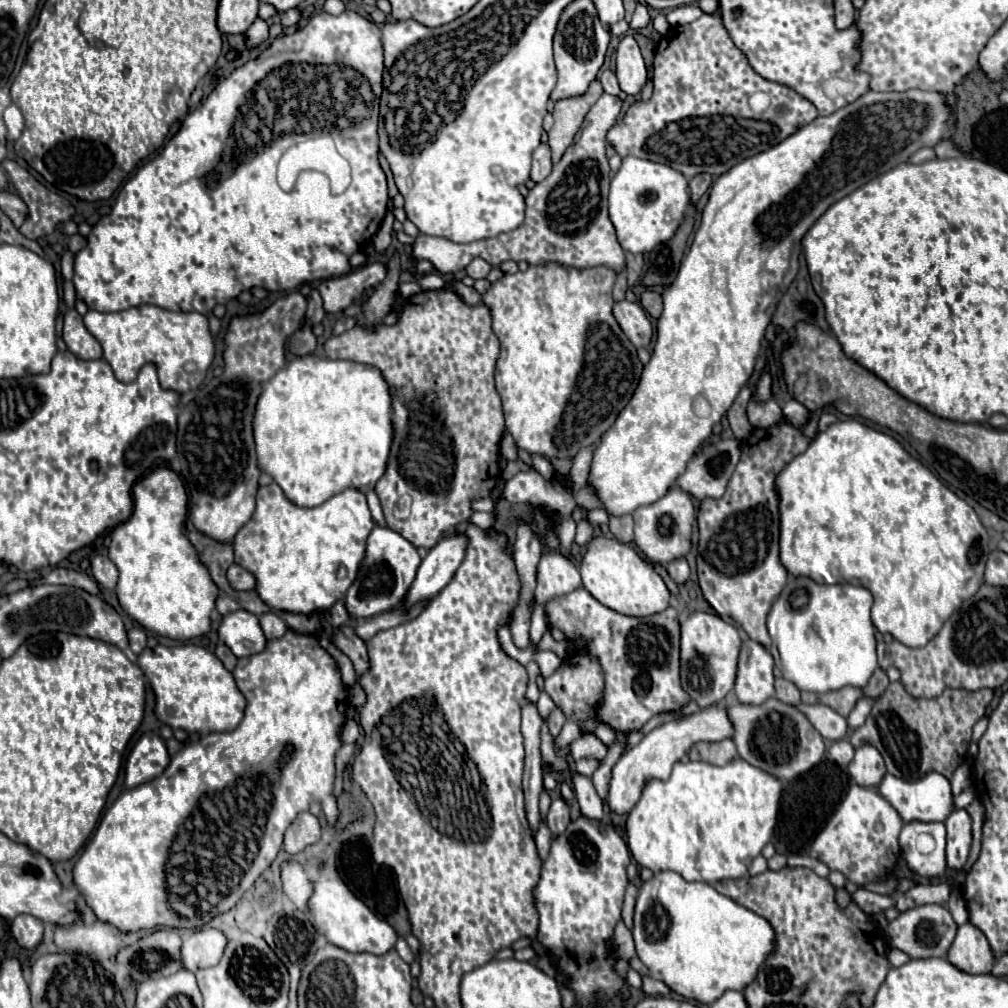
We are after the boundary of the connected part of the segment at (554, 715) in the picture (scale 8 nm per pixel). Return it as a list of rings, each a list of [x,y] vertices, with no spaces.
[[[555,708],[555,710],[545,718],[545,724],[547,724],[547,728],[551,730],[551,736],[557,738],[559,732],[561,732],[561,728],[563,728],[563,724],[565,724],[565,716],[563,716],[563,712],[561,712],[559,708]]]

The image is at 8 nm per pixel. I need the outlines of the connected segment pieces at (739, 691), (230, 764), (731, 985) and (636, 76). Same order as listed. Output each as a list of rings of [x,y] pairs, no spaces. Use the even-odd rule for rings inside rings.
[[[745,640],[739,654],[735,694],[741,704],[763,704],[775,694],[773,656],[755,640]]]
[[[287,630],[287,634],[283,638],[271,640],[263,652],[247,656],[247,658],[239,658],[239,662],[237,662],[237,666],[233,670],[233,676],[235,676],[235,682],[237,682],[239,690],[247,698],[247,710],[245,710],[245,718],[241,720],[241,724],[233,732],[211,732],[211,734],[201,736],[197,742],[189,742],[187,746],[183,746],[171,758],[171,764],[167,766],[167,770],[159,778],[153,778],[151,782],[145,782],[145,784],[141,784],[137,788],[131,788],[131,790],[123,792],[113,802],[113,806],[103,814],[95,836],[85,846],[81,858],[77,860],[77,864],[73,868],[75,886],[83,892],[87,904],[93,908],[97,918],[103,920],[103,922],[113,924],[121,932],[149,930],[149,928],[155,928],[155,926],[197,928],[197,926],[209,922],[213,916],[223,914],[223,912],[231,910],[233,906],[237,906],[237,902],[243,898],[243,894],[261,876],[261,872],[267,870],[271,866],[271,862],[275,860],[275,856],[277,856],[277,852],[281,850],[281,844],[283,844],[285,828],[295,820],[295,816],[299,812],[309,810],[309,806],[313,802],[323,804],[323,812],[325,812],[325,818],[327,818],[329,826],[337,824],[339,808],[337,808],[337,802],[335,802],[335,798],[331,794],[333,780],[335,780],[333,760],[335,760],[335,752],[341,746],[341,738],[339,738],[341,734],[339,732],[341,732],[341,726],[345,722],[347,690],[341,684],[341,674],[339,674],[339,668],[335,666],[333,658],[319,646],[315,636],[297,634],[293,630]]]
[[[659,872],[639,888],[633,940],[637,956],[649,968],[651,978],[665,982],[683,998],[701,1004],[715,1002],[715,998],[727,990],[743,990],[749,986],[755,980],[759,966],[767,960],[767,954],[775,952],[775,930],[771,930],[771,924],[763,916],[719,894],[711,884],[687,882],[677,872]]]
[[[627,34],[617,46],[617,80],[621,90],[627,94],[639,94],[647,80],[645,60],[631,34]]]

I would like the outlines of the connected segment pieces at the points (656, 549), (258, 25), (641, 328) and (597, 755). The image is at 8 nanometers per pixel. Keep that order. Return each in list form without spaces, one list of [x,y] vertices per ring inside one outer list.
[[[677,486],[671,488],[661,500],[657,500],[649,506],[639,506],[633,512],[633,520],[635,520],[635,538],[633,540],[649,560],[667,564],[689,552],[691,530],[693,530],[693,522],[695,522],[695,508],[693,508],[689,494],[679,490]]]
[[[257,18],[251,24],[251,28],[245,32],[245,48],[249,48],[249,50],[259,48],[267,40],[267,36],[269,36],[267,32],[269,32],[269,26],[261,18]]]
[[[621,300],[615,304],[613,314],[619,322],[619,326],[623,328],[623,332],[627,334],[627,338],[637,346],[637,348],[647,348],[653,336],[653,326],[645,314],[645,310],[635,304],[635,302],[627,302]]]
[[[583,734],[571,744],[571,756],[575,762],[579,762],[581,758],[601,760],[607,756],[607,746],[603,746],[603,742],[595,738],[595,734]]]

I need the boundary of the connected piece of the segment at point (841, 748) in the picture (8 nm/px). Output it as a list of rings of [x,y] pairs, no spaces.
[[[847,740],[833,742],[829,748],[829,756],[839,764],[839,766],[849,766],[851,758],[855,756],[855,748]]]

